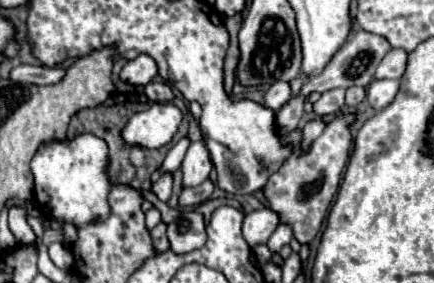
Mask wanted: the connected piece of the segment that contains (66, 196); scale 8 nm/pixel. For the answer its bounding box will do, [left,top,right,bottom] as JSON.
[29,132,113,232]

